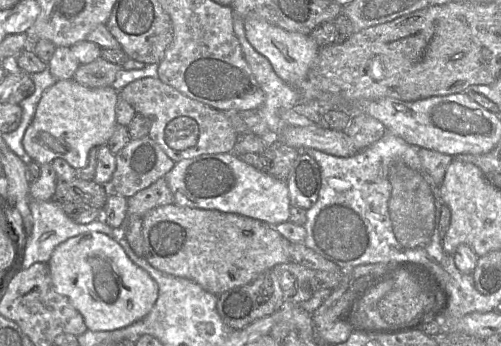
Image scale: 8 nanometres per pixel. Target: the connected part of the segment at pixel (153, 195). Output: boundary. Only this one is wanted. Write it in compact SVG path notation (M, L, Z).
M161 177L149 187L128 198L128 215L143 217L149 210L174 204L173 194L165 177Z

